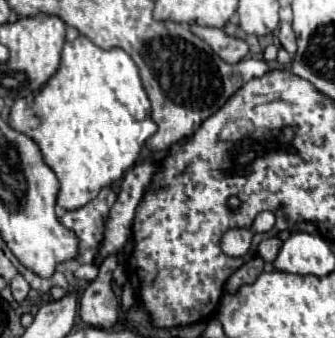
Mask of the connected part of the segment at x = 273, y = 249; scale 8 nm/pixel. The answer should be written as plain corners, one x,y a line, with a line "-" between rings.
276,236
266,238
266,240
262,240
260,246
258,246
258,256
264,258
264,262
274,262
274,258
278,256
280,246
282,246
282,240
280,240
280,238
276,238

